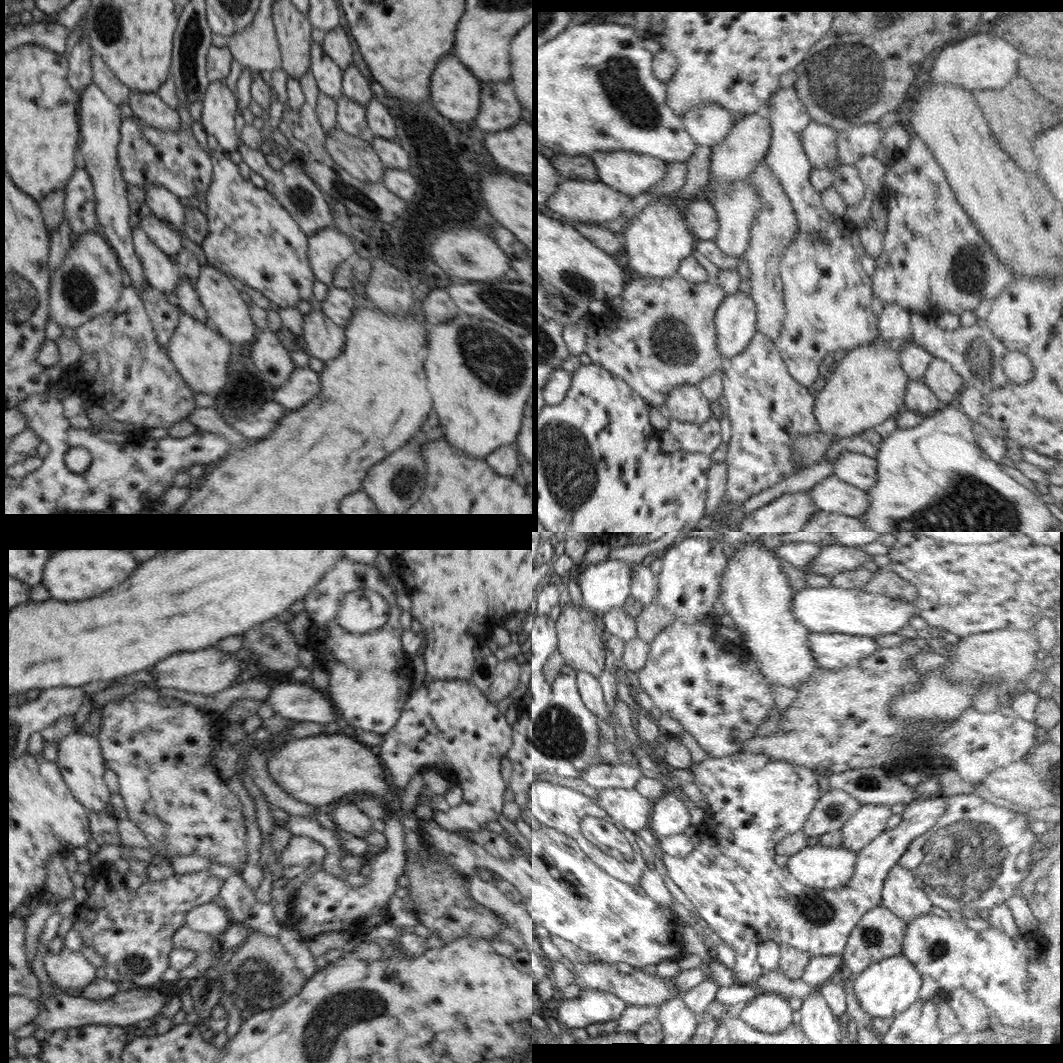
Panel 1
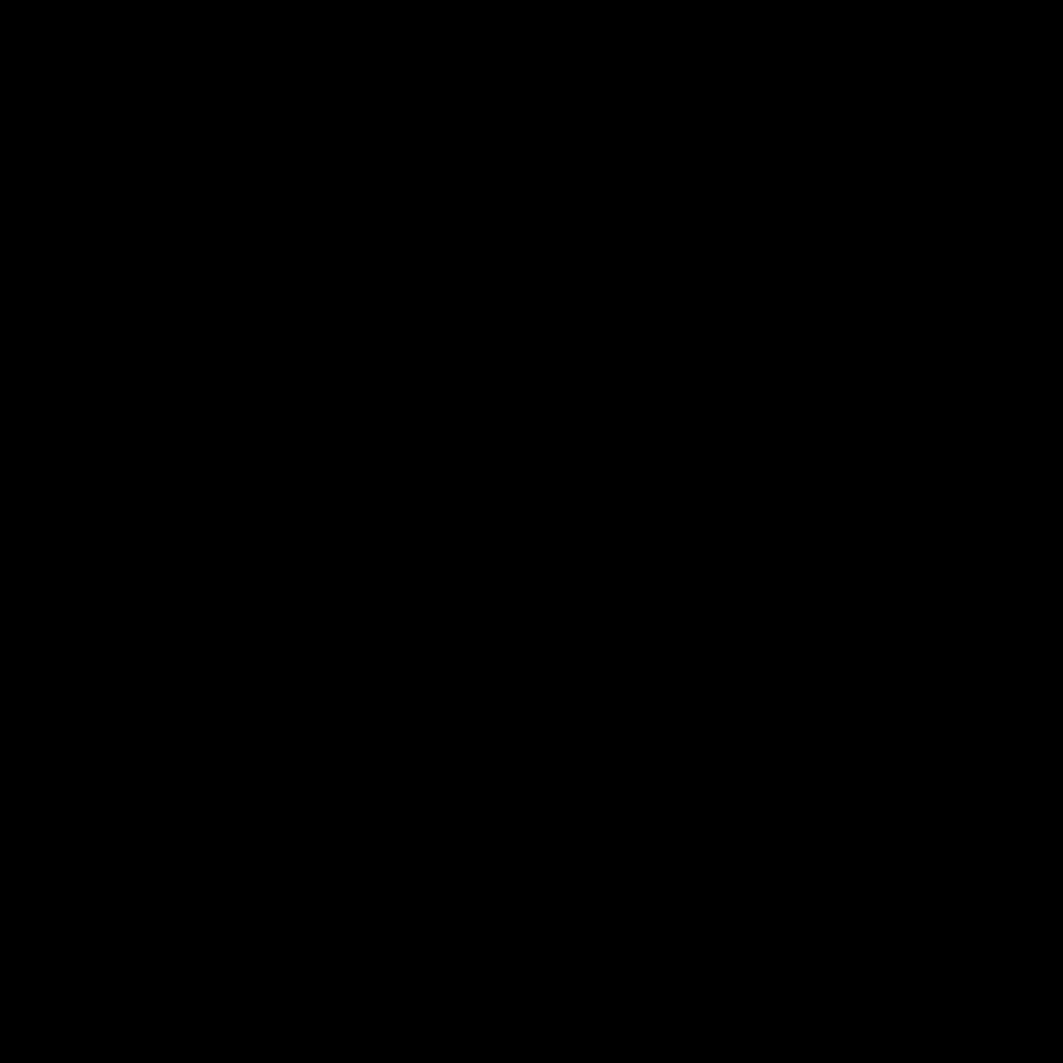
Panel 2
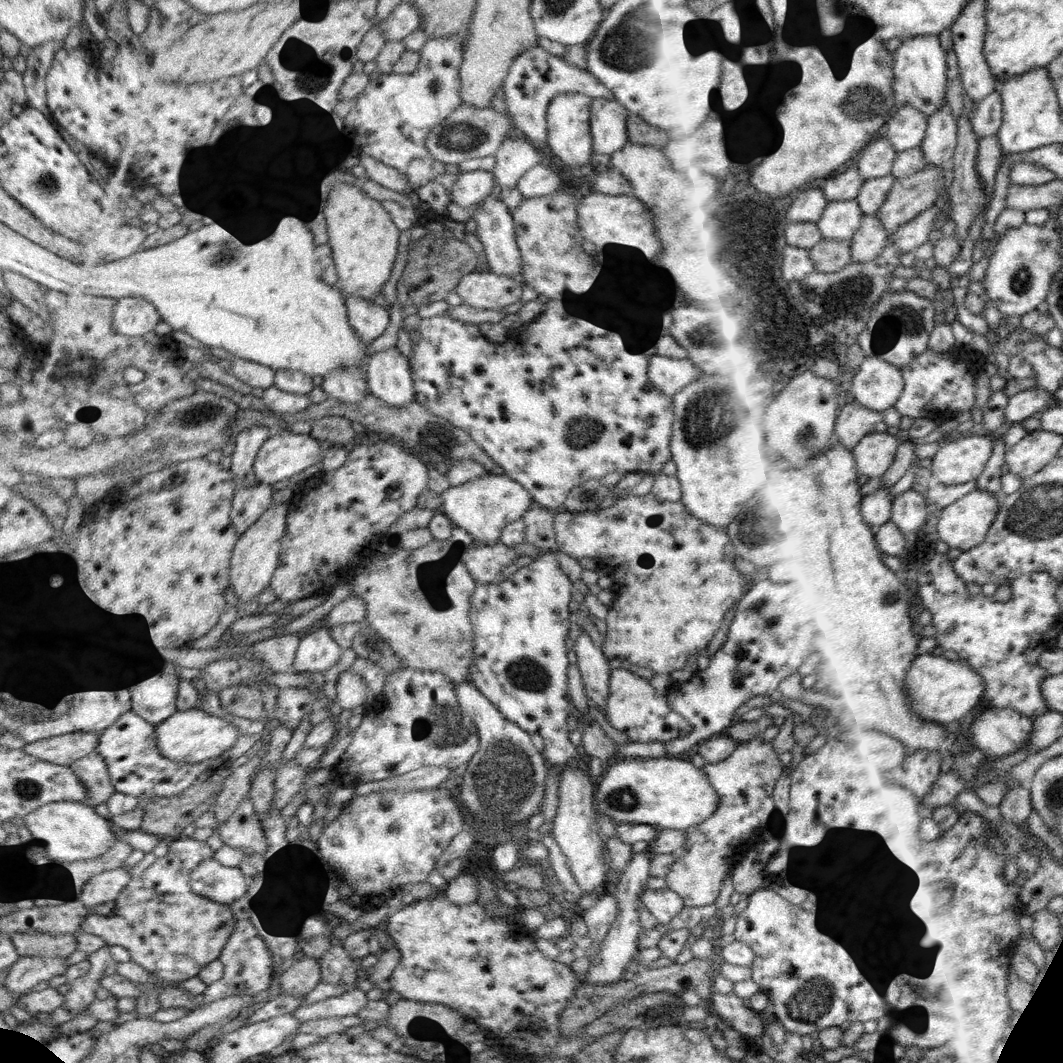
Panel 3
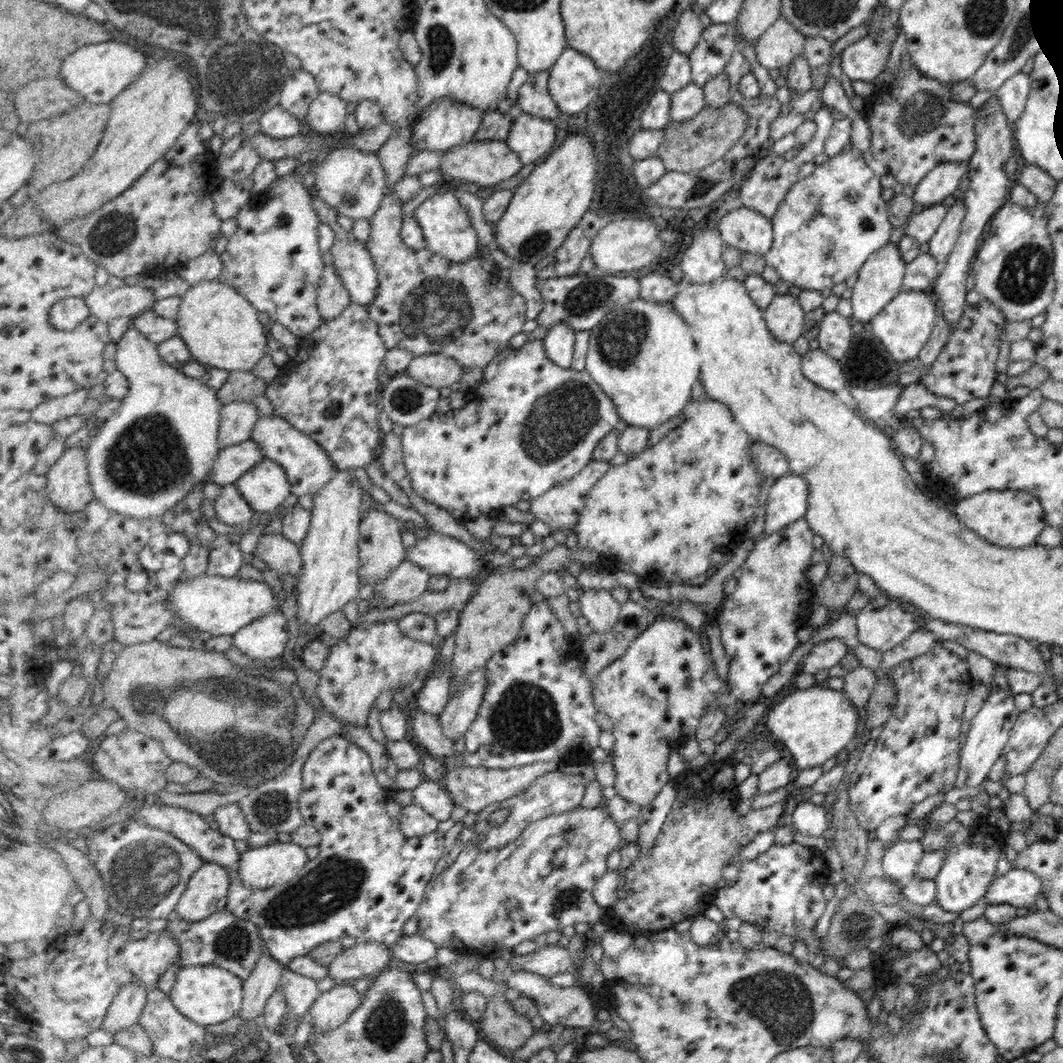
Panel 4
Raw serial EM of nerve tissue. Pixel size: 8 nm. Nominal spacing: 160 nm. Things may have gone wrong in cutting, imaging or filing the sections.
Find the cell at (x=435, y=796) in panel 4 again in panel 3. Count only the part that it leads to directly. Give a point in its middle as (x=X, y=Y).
(x=314, y=653)

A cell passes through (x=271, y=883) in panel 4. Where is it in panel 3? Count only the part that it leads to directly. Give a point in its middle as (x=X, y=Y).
(x=185, y=736)

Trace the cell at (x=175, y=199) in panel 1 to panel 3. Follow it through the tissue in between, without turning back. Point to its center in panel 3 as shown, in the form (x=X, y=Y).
(x=1026, y=403)

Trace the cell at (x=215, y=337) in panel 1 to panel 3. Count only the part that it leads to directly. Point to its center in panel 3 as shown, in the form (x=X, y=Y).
(x=964, y=522)

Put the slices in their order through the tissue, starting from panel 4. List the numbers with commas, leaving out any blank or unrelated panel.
4, 1, 3

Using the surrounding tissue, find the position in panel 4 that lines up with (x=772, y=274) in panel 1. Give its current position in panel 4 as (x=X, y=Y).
(x=327, y=244)

